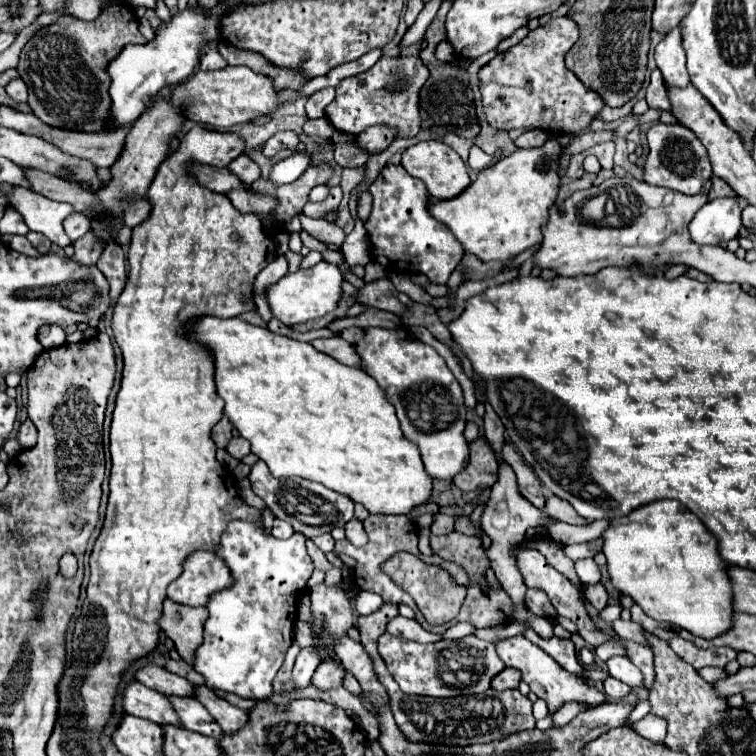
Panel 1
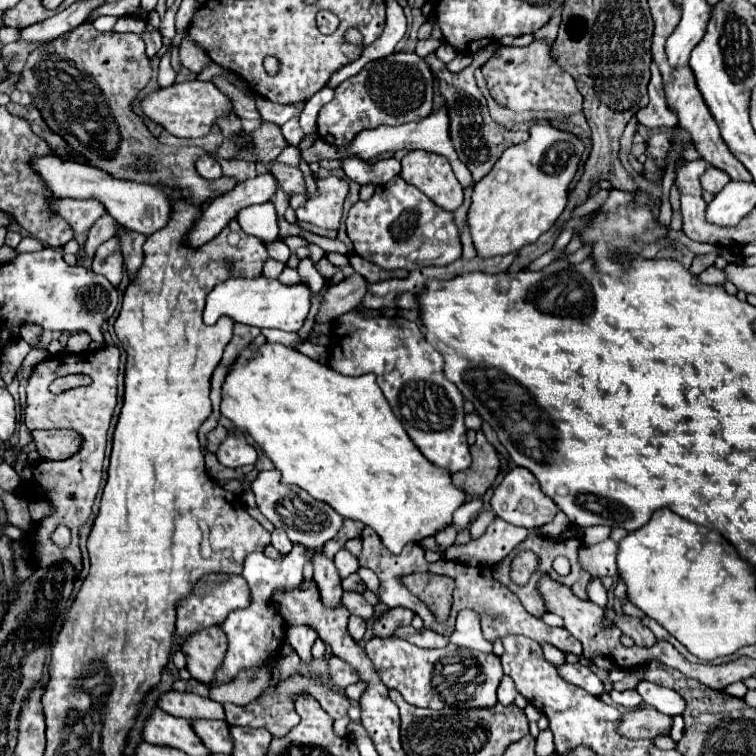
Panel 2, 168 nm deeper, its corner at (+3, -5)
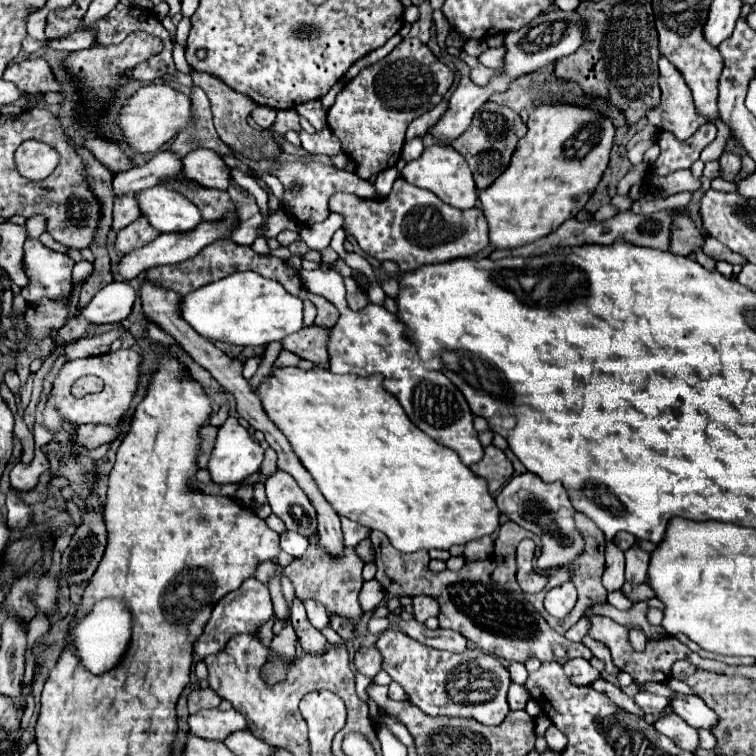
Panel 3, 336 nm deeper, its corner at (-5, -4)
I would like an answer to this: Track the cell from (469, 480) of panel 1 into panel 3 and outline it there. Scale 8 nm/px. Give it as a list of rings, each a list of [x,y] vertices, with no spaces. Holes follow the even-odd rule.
[[[490,444],[488,448],[484,448],[484,458],[476,464],[470,466],[470,470],[476,476],[482,476],[488,482],[488,490],[492,496],[496,496],[496,492],[502,490],[502,486],[510,480],[510,476],[514,474],[514,468],[510,464],[510,460],[506,458],[506,454],[496,448],[494,444]]]

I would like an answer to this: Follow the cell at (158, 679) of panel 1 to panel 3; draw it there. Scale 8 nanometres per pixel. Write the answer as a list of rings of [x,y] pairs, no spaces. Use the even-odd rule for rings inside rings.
[[[198,710],[196,714],[188,716],[188,726],[192,734],[202,736],[202,738],[212,738],[212,740],[224,740],[230,732],[244,730],[246,728],[246,718],[236,712],[236,710]]]

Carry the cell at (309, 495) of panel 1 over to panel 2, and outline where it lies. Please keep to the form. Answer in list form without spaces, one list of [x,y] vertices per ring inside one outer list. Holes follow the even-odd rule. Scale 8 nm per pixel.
[[[278,469],[260,471],[252,483],[252,491],[256,495],[256,505],[262,511],[262,515],[268,521],[272,521],[274,527],[284,529],[292,543],[300,543],[308,549],[320,549],[342,527],[342,519],[340,515],[336,515],[336,511],[332,511],[332,507],[320,503],[318,499],[312,499],[306,491],[302,491],[296,485],[284,485],[280,481]]]

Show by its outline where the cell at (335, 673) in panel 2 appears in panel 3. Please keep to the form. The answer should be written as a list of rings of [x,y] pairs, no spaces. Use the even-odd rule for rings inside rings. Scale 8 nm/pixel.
[[[360,648],[354,656],[354,666],[356,672],[374,678],[380,672],[380,664],[382,664],[382,656],[376,648]]]

